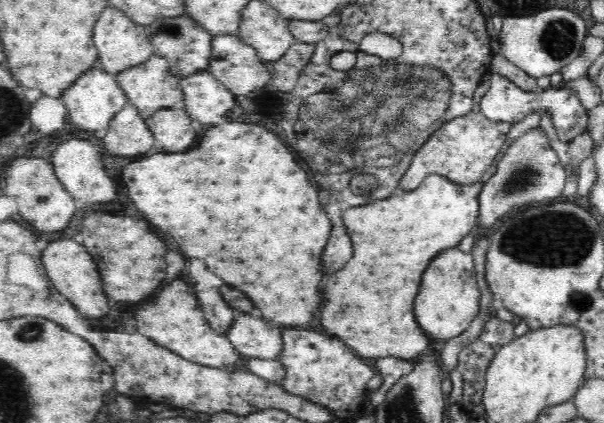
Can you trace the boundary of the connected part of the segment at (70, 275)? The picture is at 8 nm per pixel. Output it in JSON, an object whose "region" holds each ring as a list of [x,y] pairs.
{"region":[[[55,240],[47,246],[47,250],[43,252],[43,264],[45,270],[51,278],[51,284],[69,300],[73,300],[73,304],[77,306],[77,310],[83,316],[89,318],[101,318],[109,312],[109,304],[107,304],[107,296],[103,294],[103,284],[97,272],[97,266],[91,258],[91,254],[87,254],[87,250],[77,244],[75,240]]]}

